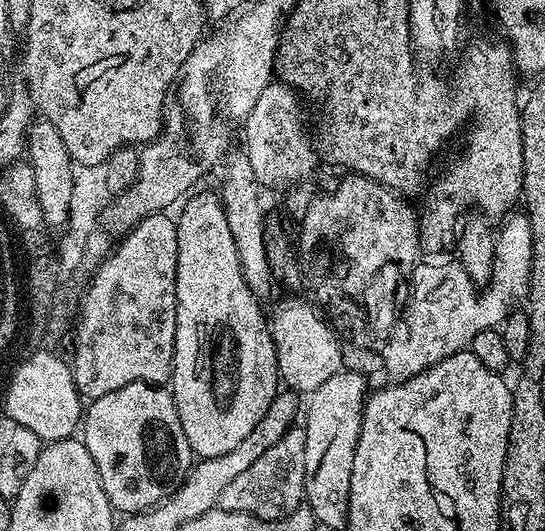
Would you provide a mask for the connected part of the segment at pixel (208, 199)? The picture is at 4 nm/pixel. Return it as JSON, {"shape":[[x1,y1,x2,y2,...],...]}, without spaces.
{"shape":[[195,191,182,202,183,210,175,221,177,231,177,275,175,276,175,350,173,351,173,363,171,364,171,380,169,382,169,392,173,403,177,407,177,419,181,419,181,431,185,431,185,439,189,439,189,447,196,458,216,457,225,455,261,423,261,415,269,411,269,403,273,403,276,393,280,392,281,380,278,369,277,355,275,354,274,339,271,335,271,327,268,318,259,307,260,298,249,291,245,283,245,275,241,267,241,259,237,255,237,245,233,243,233,235,229,232,229,221,225,219,223,202,220,194,199,193]]}

